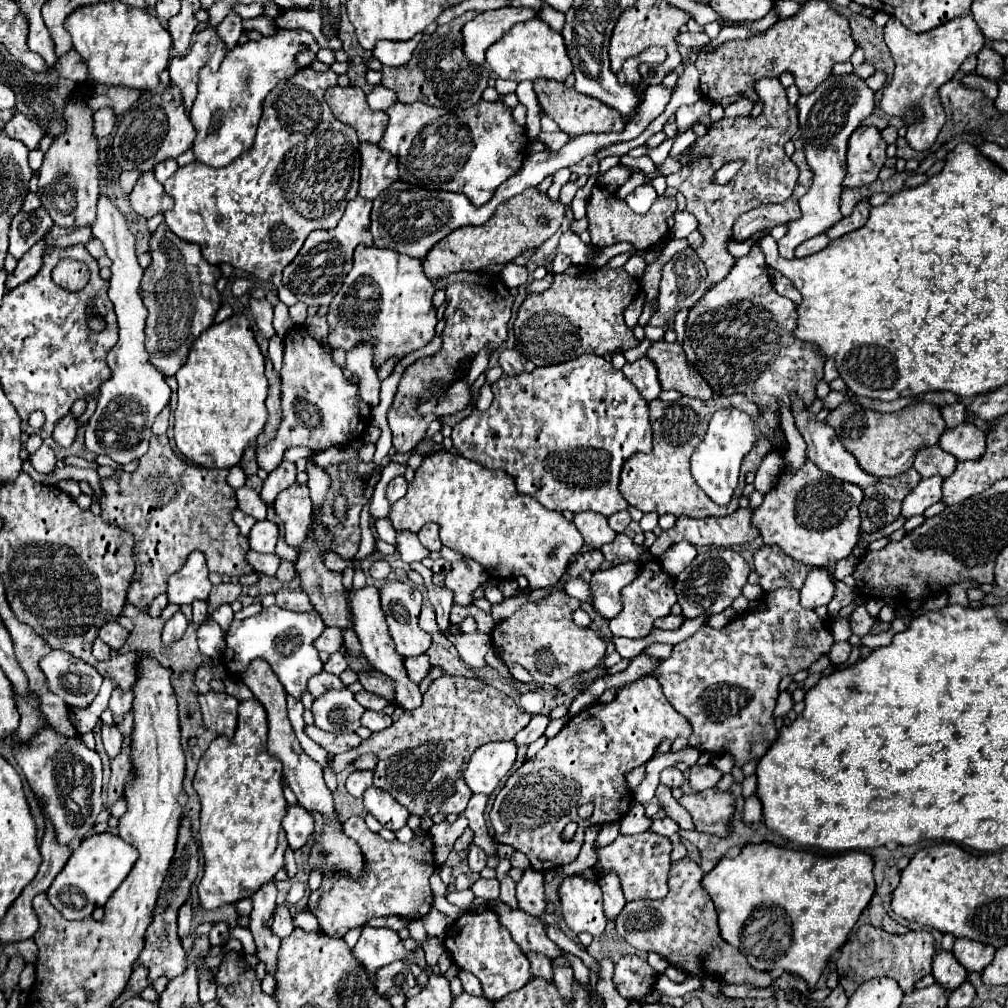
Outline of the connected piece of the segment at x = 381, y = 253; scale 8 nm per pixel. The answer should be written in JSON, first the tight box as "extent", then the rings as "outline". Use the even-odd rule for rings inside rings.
{"extent":[329,245,435,367],"outline":[[[359,245],[355,249],[353,269],[345,277],[339,293],[329,305],[329,339],[331,349],[349,351],[365,339],[377,339],[375,367],[389,357],[403,357],[435,337],[435,309],[431,299],[435,295],[433,283],[425,277],[421,261],[401,255],[393,249],[377,249]]]}

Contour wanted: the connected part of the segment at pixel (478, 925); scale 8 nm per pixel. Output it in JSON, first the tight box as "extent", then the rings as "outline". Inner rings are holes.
{"extent":[445,909,531,1003],"outline":[[[489,909],[483,913],[467,911],[465,915],[461,915],[445,935],[445,949],[449,951],[459,969],[471,971],[481,981],[483,997],[491,1003],[503,999],[511,991],[525,987],[531,979],[529,963],[523,963],[525,959],[521,949],[511,939],[509,931],[505,931],[501,923],[497,923],[497,917],[491,915]]]}

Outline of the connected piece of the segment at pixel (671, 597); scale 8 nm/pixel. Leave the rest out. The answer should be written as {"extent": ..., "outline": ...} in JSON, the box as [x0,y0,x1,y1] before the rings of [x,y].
{"extent":[609,559,677,639],"outline":[[[657,559],[647,561],[641,565],[641,571],[625,591],[621,591],[623,597],[623,611],[609,621],[609,629],[617,637],[627,637],[627,639],[641,639],[647,637],[653,631],[653,623],[659,617],[665,617],[671,613],[671,607],[677,603],[677,595],[673,591],[673,577],[669,577]]]}

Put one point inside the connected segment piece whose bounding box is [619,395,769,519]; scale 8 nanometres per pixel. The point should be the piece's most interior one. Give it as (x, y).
(660, 482)

